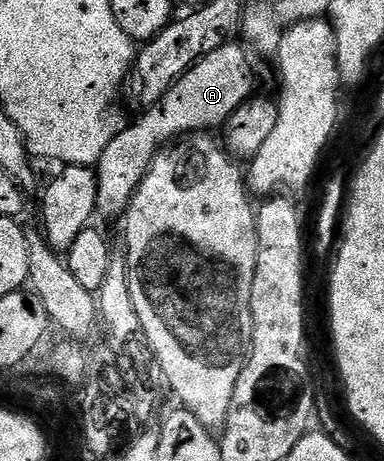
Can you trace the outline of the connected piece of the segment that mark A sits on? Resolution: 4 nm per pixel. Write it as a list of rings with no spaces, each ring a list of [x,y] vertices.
[[[236,43],[223,44],[218,46],[218,50],[206,54],[185,76],[181,76],[172,85],[171,90],[159,102],[140,114],[144,116],[121,128],[119,134],[110,142],[110,146],[102,150],[102,158],[94,165],[98,182],[97,213],[124,213],[136,192],[136,187],[142,182],[160,149],[167,148],[177,138],[189,134],[223,129],[234,110],[238,110],[238,106],[252,99],[257,91],[256,68],[248,57],[249,49],[244,49]]]

